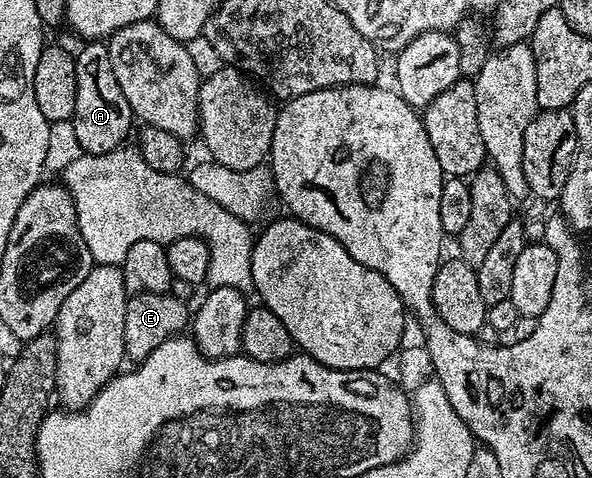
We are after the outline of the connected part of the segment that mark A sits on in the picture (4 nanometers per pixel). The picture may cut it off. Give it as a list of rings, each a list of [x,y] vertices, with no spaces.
[[[87,42],[77,52],[77,102],[75,113],[70,122],[80,143],[83,154],[96,156],[109,154],[113,150],[124,147],[128,143],[127,135],[131,132],[133,113],[129,106],[129,98],[121,91],[117,77],[113,74],[113,65],[109,63],[109,50],[106,43]]]

